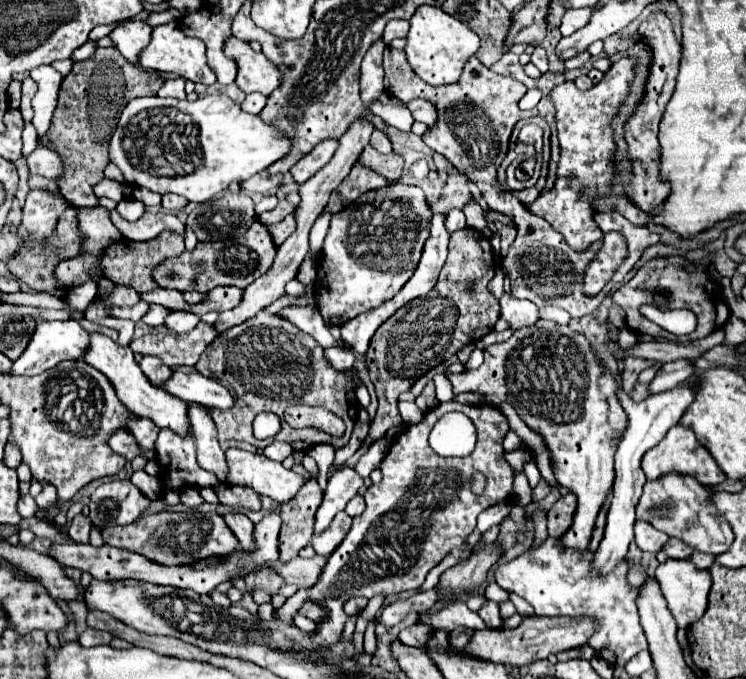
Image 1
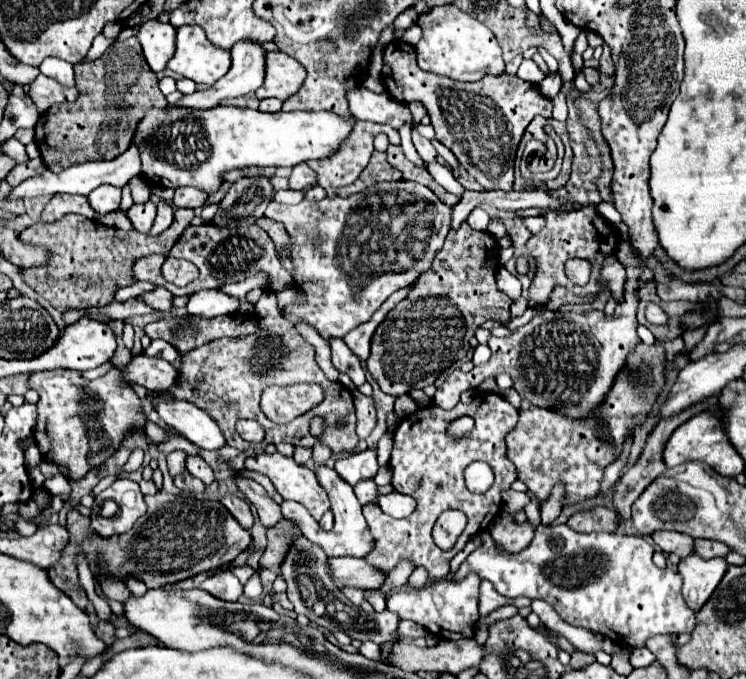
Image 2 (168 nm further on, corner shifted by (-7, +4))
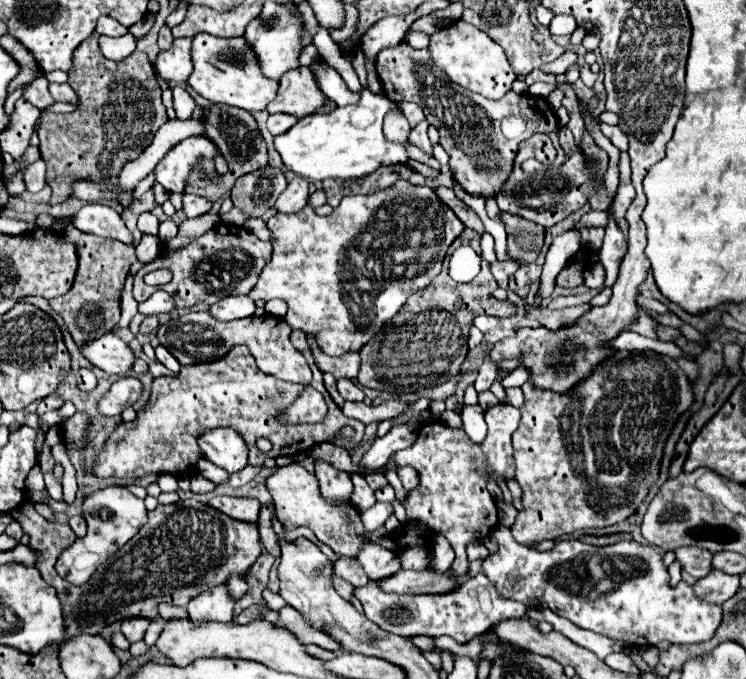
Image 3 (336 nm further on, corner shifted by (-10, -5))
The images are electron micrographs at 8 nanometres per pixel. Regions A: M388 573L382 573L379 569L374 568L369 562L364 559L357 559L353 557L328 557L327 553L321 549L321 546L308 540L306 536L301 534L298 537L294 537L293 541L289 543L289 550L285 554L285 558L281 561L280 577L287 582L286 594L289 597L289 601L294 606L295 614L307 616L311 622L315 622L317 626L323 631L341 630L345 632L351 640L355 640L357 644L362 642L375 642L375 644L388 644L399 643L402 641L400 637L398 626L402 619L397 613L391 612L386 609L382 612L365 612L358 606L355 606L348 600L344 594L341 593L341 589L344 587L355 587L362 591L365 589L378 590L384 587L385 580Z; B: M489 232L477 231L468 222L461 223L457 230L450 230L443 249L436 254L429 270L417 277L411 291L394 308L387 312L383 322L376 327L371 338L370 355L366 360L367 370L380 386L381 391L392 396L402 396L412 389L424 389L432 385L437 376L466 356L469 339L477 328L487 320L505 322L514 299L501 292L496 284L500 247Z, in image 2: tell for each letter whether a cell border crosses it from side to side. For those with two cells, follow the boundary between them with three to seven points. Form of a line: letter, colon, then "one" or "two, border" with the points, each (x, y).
A: two, border (328, 557), (326, 564), (329, 567), (329, 574), (332, 581), (340, 589)
B: one

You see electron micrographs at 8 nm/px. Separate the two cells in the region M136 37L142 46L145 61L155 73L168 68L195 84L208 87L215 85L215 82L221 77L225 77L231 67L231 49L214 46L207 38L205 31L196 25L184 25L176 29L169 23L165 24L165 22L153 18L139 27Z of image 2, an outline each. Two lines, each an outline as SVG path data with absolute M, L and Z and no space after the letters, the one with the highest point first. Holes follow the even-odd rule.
M151 19L139 27L136 35L142 46L142 54L153 72L167 68L176 51L177 30L169 23Z
M184 25L176 30L176 51L169 60L169 70L206 87L225 77L232 63L231 49L214 46L199 26Z

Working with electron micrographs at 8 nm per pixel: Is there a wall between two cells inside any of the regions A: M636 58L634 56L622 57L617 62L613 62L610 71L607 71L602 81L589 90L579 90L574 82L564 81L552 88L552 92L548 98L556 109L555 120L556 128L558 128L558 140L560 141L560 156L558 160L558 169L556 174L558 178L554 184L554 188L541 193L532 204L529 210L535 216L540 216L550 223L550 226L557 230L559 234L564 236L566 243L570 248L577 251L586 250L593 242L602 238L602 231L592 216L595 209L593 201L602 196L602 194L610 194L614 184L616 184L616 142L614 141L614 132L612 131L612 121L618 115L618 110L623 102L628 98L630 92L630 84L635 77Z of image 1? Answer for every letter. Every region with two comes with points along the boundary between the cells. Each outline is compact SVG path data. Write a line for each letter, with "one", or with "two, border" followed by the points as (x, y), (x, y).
A: one

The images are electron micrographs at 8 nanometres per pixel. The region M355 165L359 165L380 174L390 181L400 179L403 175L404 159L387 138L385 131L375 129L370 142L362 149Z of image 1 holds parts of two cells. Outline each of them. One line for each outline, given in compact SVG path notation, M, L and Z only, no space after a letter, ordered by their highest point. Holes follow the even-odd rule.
M375 129L374 132L372 132L369 143L373 148L376 148L378 152L384 154L392 153L395 149L395 146L387 138L385 131L380 131L380 129Z
M370 143L362 149L361 157L358 157L355 165L373 170L390 181L400 179L404 172L404 159L398 150L394 149L392 153L384 154L378 152Z

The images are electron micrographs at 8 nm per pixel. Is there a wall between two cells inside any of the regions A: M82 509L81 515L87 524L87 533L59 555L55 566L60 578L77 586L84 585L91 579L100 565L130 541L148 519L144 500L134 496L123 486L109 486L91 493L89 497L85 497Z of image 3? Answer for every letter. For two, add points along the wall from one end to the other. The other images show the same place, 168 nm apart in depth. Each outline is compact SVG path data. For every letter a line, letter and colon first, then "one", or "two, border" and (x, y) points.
A: one

